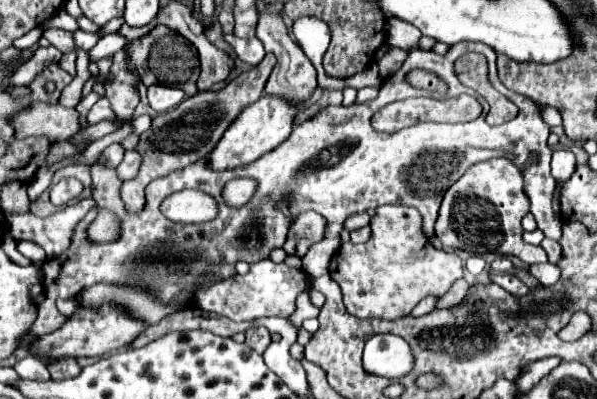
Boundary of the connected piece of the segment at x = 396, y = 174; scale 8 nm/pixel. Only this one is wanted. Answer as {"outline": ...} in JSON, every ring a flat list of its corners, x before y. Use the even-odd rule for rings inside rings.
{"outline":[[389,19,387,21,387,43,393,43,405,51,409,51,403,67,387,77,379,89,377,99,361,105,351,107,325,107,319,115,305,121,303,125,297,125,293,133,271,153,261,157,257,163,251,163,249,167,237,169,237,171,209,171,205,167,205,159,169,173,167,177,155,179,145,187,145,207,139,213,131,213,125,209,125,203,121,199,121,185,123,181,117,177,117,171,113,167,107,167,105,163,95,163,91,167,93,177,93,199,95,207,83,217,83,221,75,227,75,235,71,237,69,249,65,249,59,257,47,259,43,265,43,289,45,301,37,305,39,317,35,319,33,327,29,329,29,335,39,337,43,333,53,333,55,329,63,327,69,317,59,313,57,299,73,299,83,289,97,285,97,283,115,283,115,285,131,285,141,287,143,291,157,297,163,305,169,305,175,297,179,297,181,291,191,289,191,295,183,301,185,307,191,307,195,293,205,291,209,285,215,285,217,281,211,279,211,267,229,263,235,265,237,261,255,263,261,259,267,259,269,253,277,247,285,245,287,227,289,227,289,215,297,215,303,209,313,209,321,213,327,219,325,237,311,245,307,255,303,257,303,271,311,277,321,277,329,271,329,261,337,247,341,245,341,231,347,217,357,215,361,211,369,211,373,207,379,207,383,203,395,203,413,207,421,213,423,235,431,241,433,239,433,223,437,219,437,211,441,205,441,199,445,191,477,161,487,161,491,157,509,157,513,163,523,171,525,177,525,195,529,199,529,211,533,213,539,229,545,233,545,237,559,241,563,223,553,213,553,193,555,193,555,179,551,175,549,163,551,163,551,149,547,145,549,127,539,117,537,105,501,85,497,79,497,67,495,67,495,51,491,47,485,47,485,43,457,43,451,47,447,55,437,55,435,51,427,51,419,47,421,33,401,21,401,19],[469,51,483,53,489,63,489,77,497,91,501,91,509,101,513,101,519,107,519,115,513,121,507,121,499,127,491,127,485,123,487,105,483,107,483,113,477,117,477,121,471,123,459,123,459,125,441,125,441,123,419,123,407,129,401,129,397,133,377,133,371,127,371,117,375,113,375,107,383,107,393,101,401,101,407,97,415,97,415,89,407,85,405,67,433,67,437,75,441,75,449,89,459,89,461,83,457,81,453,73,453,59,459,55,465,55],[529,151,539,151,539,163,535,167,525,167,529,159],[247,177,255,179,259,189,241,207,229,207,223,201,223,187,227,181],[181,189,201,189,209,195,213,195,219,203,219,215,213,221,199,223,199,225,181,225,173,223,169,219,159,219,159,203,171,195,173,191],[287,201,287,205,281,209,279,203],[107,207,115,211,123,223,121,239,109,245,91,245,85,237,87,225,95,219,95,209],[195,279,205,279,205,285,195,287]]}

